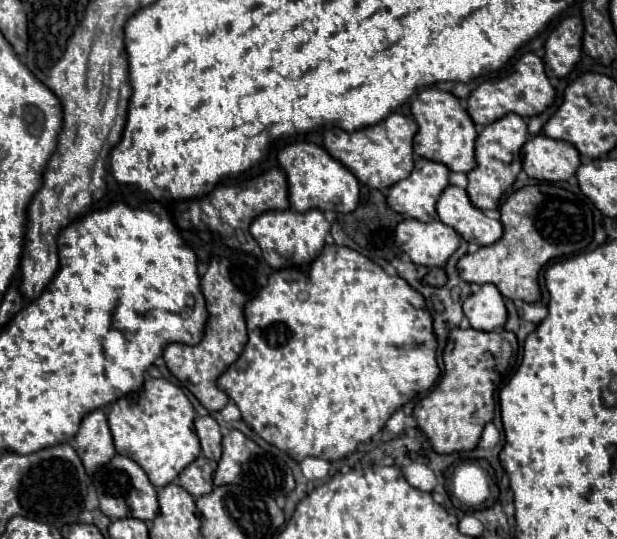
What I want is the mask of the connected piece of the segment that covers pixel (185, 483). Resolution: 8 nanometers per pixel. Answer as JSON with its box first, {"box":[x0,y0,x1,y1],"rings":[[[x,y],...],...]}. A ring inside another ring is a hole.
{"box":[178,462,214,498],"rings":[[[192,462],[182,470],[182,474],[178,476],[178,484],[188,490],[194,498],[208,494],[214,488],[212,480],[204,476],[204,470],[198,466],[198,462]]]}

